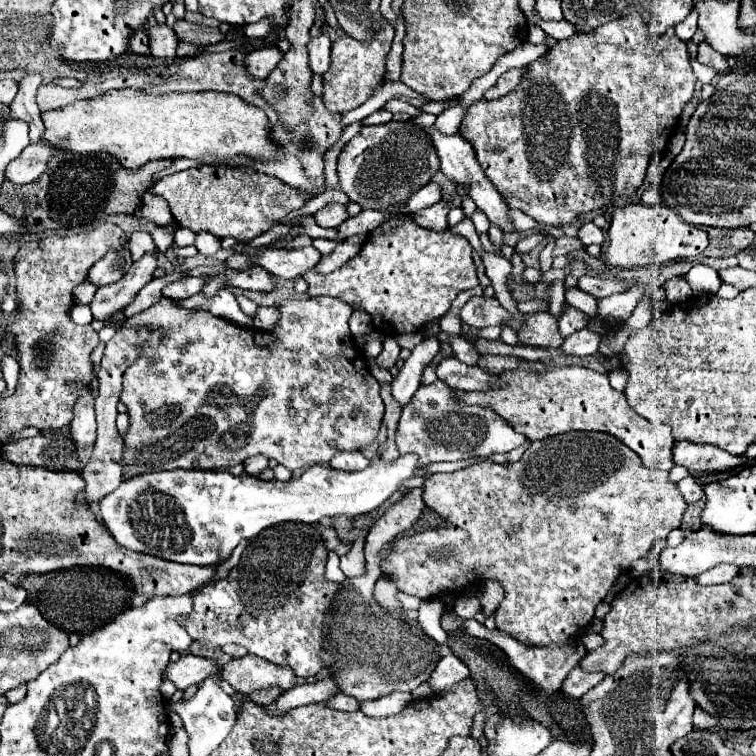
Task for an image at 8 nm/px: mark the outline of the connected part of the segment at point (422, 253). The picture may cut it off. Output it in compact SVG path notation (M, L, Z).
M403 213L397 217L391 217L389 221L373 229L367 235L367 241L361 247L361 251L351 261L347 261L341 269L329 275L321 275L315 269L309 269L303 275L303 279L309 283L307 297L317 299L327 295L327 297L345 301L353 309L369 313L373 319L373 327L383 335L415 333L415 329L419 329L421 325L441 319L461 291L473 289L475 285L479 285L477 267L473 263L473 249L465 237L451 233L449 229L443 229L443 231L423 229L415 225L415 221L409 215L403 215Z

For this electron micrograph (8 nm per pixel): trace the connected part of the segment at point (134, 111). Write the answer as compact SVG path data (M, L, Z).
M125 87L107 91L103 97L45 111L43 123L47 127L45 141L65 141L65 149L73 153L105 151L129 169L139 169L153 159L177 157L197 159L203 165L225 165L237 155L253 161L275 161L283 157L283 147L273 141L271 125L263 109L237 95L217 91L147 95L139 89Z

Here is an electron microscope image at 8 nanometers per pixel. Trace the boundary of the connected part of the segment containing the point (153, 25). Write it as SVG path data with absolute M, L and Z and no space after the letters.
M147 21L143 27L149 35L149 47L151 47L151 55L153 57L161 57L161 59L173 59L177 57L177 35L173 29L169 29L165 23L157 23L157 21Z

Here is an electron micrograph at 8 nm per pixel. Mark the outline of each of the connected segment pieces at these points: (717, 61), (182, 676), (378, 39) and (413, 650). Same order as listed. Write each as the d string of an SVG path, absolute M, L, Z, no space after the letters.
M701 41L699 43L699 51L697 51L697 57L701 63L709 65L709 67L715 67L717 71L725 71L729 65L727 65L727 57L717 53L707 41Z
M185 655L177 663L169 663L163 677L171 679L177 689L187 689L191 685L203 683L207 677L215 673L219 673L219 663L215 659L207 659L199 655Z
M383 17L381 31L371 37L369 41L357 41L349 35L341 35L331 49L331 67L327 73L323 73L323 105L331 113L347 113L357 109L367 101L367 97L373 93L377 85L381 85L385 79L385 57L391 49L393 41L393 25Z
M411 489L411 493L397 505L391 505L383 517L379 517L369 529L365 543L367 573L355 579L345 579L335 593L331 607L323 619L323 649L319 653L323 667L329 669L331 679L339 691L357 699L359 705L381 699L393 691L413 691L419 683L427 681L437 667L441 655L437 643L427 637L419 627L411 627L399 617L385 613L373 597L375 581L381 577L379 553L397 533L411 529L427 509L423 501L423 489Z

